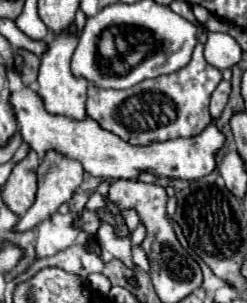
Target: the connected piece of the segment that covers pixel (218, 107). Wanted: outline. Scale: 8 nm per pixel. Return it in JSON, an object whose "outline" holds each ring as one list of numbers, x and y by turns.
{"outline":[[222,80,222,82,218,84,218,88,214,90,214,94,212,94,212,100,210,100,210,116,212,116,214,120,218,120,220,114,222,114,222,110,226,108,228,96,230,96,230,82]]}

